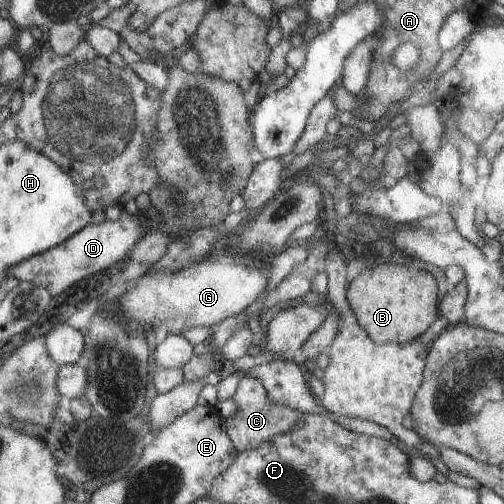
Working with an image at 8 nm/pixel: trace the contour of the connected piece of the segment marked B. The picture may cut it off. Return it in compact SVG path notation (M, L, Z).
M392 259L387 263L373 263L373 266L358 271L346 284L345 296L356 323L375 344L403 344L417 339L438 314L447 320L449 326L462 322L466 283L461 281L453 286L441 300L438 300L436 292L436 280L429 272L399 265Z

